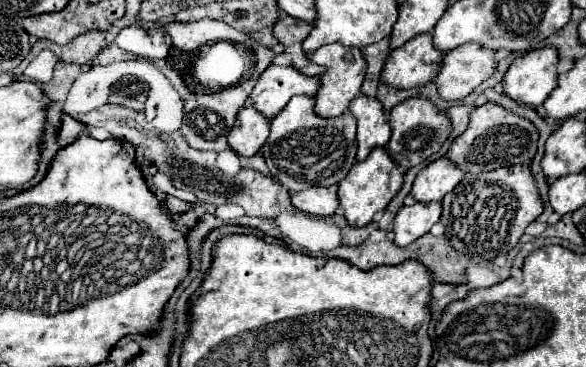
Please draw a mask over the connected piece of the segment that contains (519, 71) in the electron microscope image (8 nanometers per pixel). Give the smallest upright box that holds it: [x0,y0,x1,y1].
[504,46,558,108]

